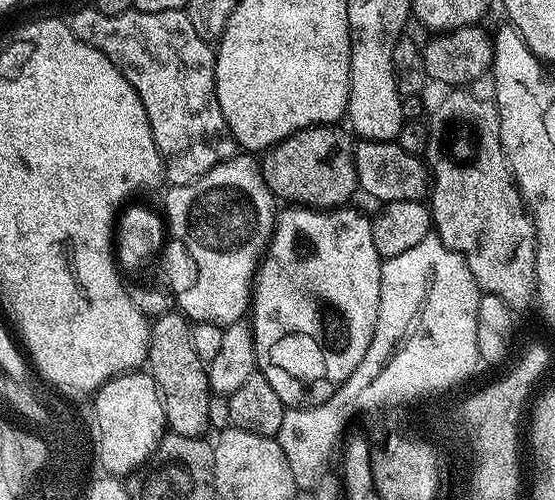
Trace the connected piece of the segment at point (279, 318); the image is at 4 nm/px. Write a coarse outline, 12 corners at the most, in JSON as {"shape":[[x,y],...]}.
{"shape":[[286,207],[252,286],[257,372],[324,403],[372,343],[371,218]]}

